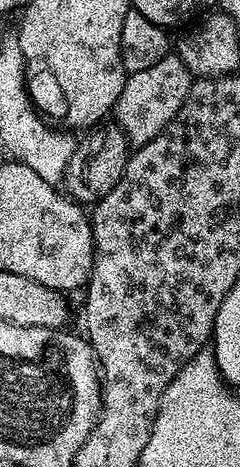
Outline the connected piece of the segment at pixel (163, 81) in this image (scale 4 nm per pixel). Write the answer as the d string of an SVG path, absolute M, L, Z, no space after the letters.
M176 54L159 58L159 62L155 62L155 66L147 66L147 70L126 75L123 94L119 94L112 115L115 123L125 132L130 145L140 146L151 142L151 138L155 138L169 125L179 106L183 106L194 79L193 73L187 70L181 57Z

